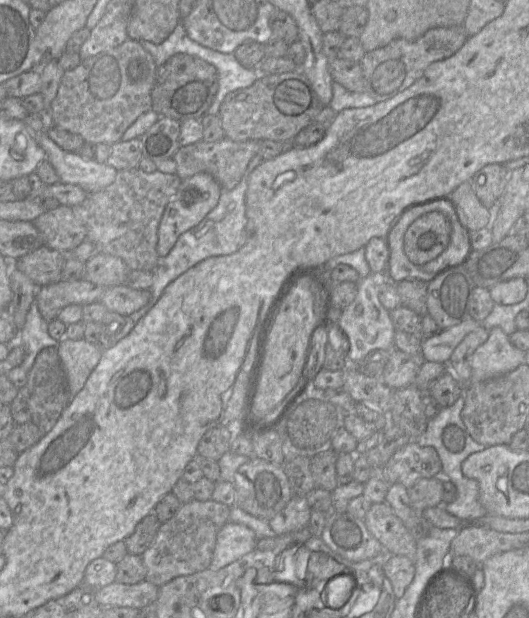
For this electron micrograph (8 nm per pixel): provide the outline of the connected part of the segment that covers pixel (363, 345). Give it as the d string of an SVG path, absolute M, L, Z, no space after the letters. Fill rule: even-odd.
M370 274L358 281L358 292L354 301L342 310L341 317L335 323L338 330L347 337L349 342L348 360L350 365L359 363L369 352L376 349L394 350L395 329L389 311L380 303L377 296L378 280Z

